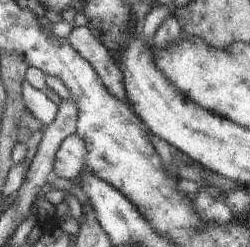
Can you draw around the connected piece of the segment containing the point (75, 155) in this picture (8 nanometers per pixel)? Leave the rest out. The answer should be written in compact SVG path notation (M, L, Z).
M75 132L60 144L55 153L53 176L75 179L84 168L87 149Z

